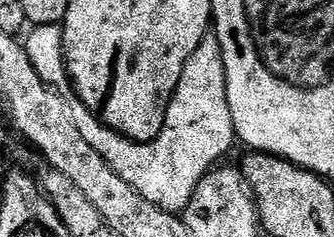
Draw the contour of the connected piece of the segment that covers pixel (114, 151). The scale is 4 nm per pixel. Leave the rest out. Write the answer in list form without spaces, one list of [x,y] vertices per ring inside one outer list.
[[[208,36],[192,52],[184,72],[180,76],[180,84],[176,88],[174,98],[170,101],[168,116],[164,120],[164,128],[160,136],[150,142],[134,142],[122,134],[108,128],[98,115],[93,114],[76,96],[68,101],[68,112],[72,112],[72,120],[80,136],[104,156],[108,168],[124,180],[144,200],[156,204],[170,214],[181,215],[186,209],[188,200],[192,200],[192,192],[196,192],[196,184],[209,170],[215,169],[218,162],[233,146],[236,146],[236,135],[232,124],[232,112],[228,108],[228,88],[226,87],[226,69],[222,45],[217,37]]]

